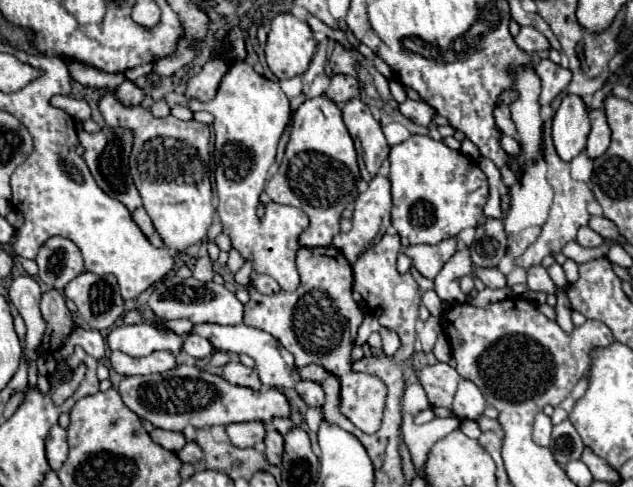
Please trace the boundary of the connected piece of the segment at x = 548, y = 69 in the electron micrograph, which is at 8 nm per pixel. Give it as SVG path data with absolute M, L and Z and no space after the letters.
M542 60L538 66L536 66L536 74L542 82L542 92L540 92L540 106L546 106L546 104L552 104L552 100L562 92L566 90L566 86L570 84L570 70L564 70L560 68L558 64L552 64L550 60Z

